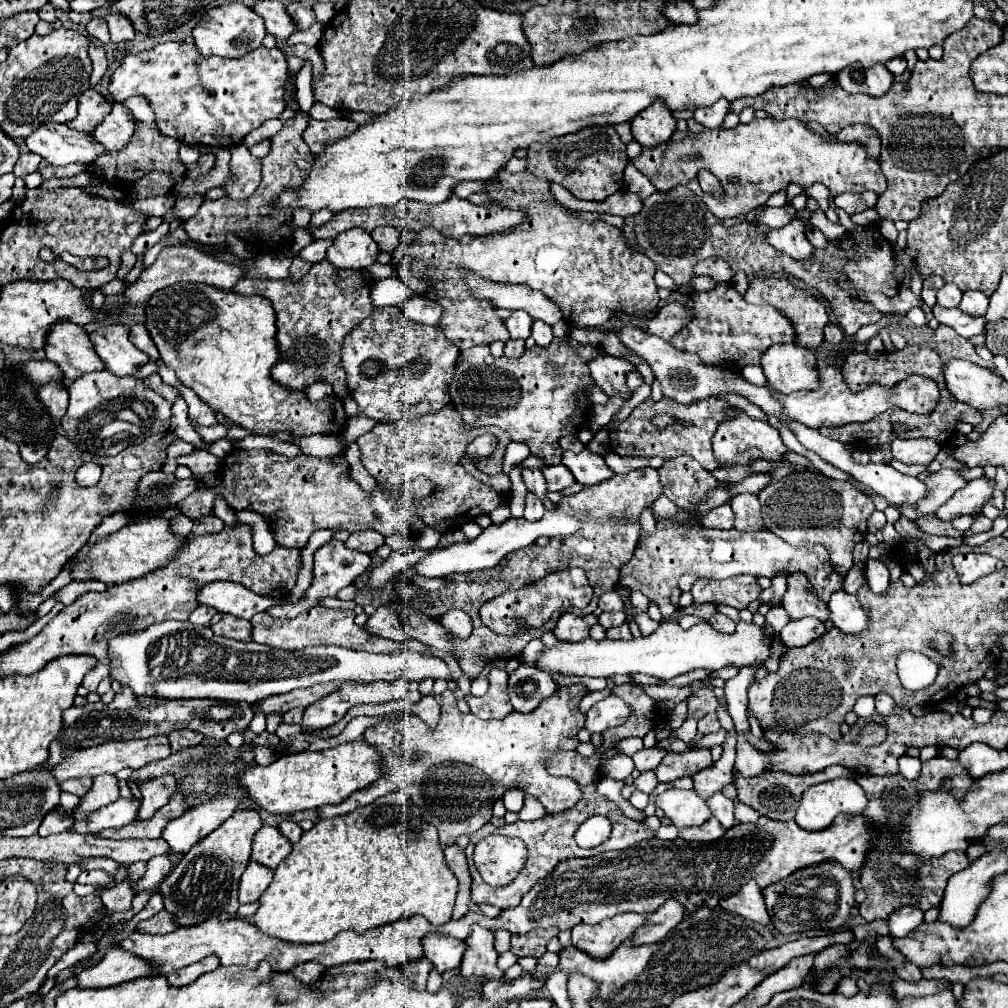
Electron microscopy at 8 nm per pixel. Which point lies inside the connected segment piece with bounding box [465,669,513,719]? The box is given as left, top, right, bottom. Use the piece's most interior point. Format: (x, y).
(495, 705)

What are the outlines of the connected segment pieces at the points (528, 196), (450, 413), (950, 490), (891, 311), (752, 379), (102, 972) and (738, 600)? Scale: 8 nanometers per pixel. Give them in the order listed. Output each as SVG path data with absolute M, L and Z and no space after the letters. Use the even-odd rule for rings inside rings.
M499 171L495 179L489 179L487 183L487 195L493 199L493 205L503 209L523 209L527 211L527 219L505 233L495 235L483 235L483 237L469 237L463 235L461 239L443 239L439 231L431 231L431 227L423 229L417 239L407 247L403 261L399 263L399 279L417 295L423 295L443 307L441 315L441 329L461 351L467 351L475 345L491 345L493 341L509 341L509 331L505 323L495 315L495 307L487 300L476 298L465 281L461 279L461 269L467 269L487 281L495 283L525 283L531 289L543 291L551 301L555 301L561 311L563 319L569 325L587 325L597 327L609 321L615 313L623 311L627 315L647 315L659 307L659 295L655 285L655 273L657 265L647 259L645 255L639 255L637 251L631 251L623 239L619 239L619 227L607 225L603 221L587 223L575 219L563 205L559 205L553 195L549 193L549 183L527 173L507 173Z
M443 407L441 411L437 411L433 415L423 415L415 421L377 423L373 427L373 431L369 431L367 435L357 439L363 467L369 471L371 477L375 477L377 483L383 483L389 491L397 491L399 481L409 481L409 477L419 477L419 475L429 477L435 483L435 493L431 495L431 499L421 501L421 507L417 507L417 513L427 527L431 527L439 533L445 533L451 527L459 527L459 525L479 517L481 513L491 513L495 507L501 505L501 493L499 491L495 491L491 485L485 485L485 483L477 481L473 475L469 475L463 469L461 457L465 455L465 449L467 449L469 443L471 443L471 439L467 439L463 419L461 419L459 411L455 411L451 407Z
M941 469L939 473L933 473L925 479L927 483L927 493L925 499L921 499L919 503L903 503L897 505L897 511L903 517L909 517L909 521L917 521L923 515L935 513L947 499L951 499L951 495L965 487L967 481L953 469Z
M901 289L895 297L885 297L881 293L867 293L867 295L859 293L859 297L863 301L873 303L883 315L897 315L897 317L905 315L911 307L921 305L921 297L913 295L911 289Z
M748 365L743 367L741 370L741 375L751 384L757 386L767 385L766 378L759 365Z
M115 947L109 953L105 953L99 965L85 969L77 979L79 987L111 987L123 981L147 977L153 971L155 967L145 959L137 959L129 951Z
M737 575L723 581L699 579L693 589L695 603L723 603L735 609L745 609L751 601L757 601L761 595L761 585L753 575Z

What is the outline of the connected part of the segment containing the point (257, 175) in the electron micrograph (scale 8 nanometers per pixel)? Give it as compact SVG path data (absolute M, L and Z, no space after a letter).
M241 143L233 151L229 167L231 167L229 177L223 183L227 197L247 199L249 195L253 195L253 191L261 183L261 159L253 157L249 149Z

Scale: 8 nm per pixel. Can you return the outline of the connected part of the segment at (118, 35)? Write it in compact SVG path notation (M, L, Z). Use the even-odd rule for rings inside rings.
M107 15L105 19L109 23L109 33L111 33L113 43L131 41L135 37L135 29L131 27L131 21L123 19L123 15Z

